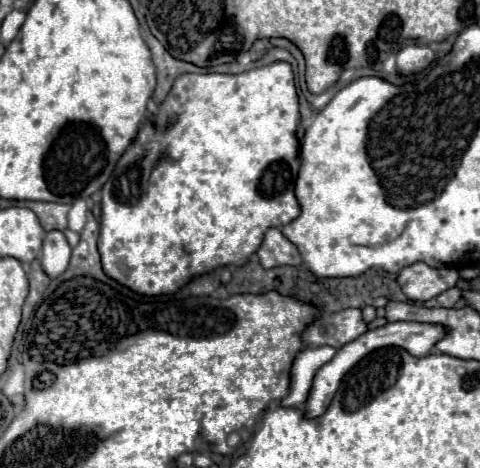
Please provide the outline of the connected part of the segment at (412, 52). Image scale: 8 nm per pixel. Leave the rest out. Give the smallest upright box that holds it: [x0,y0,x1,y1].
[396,45,434,75]

